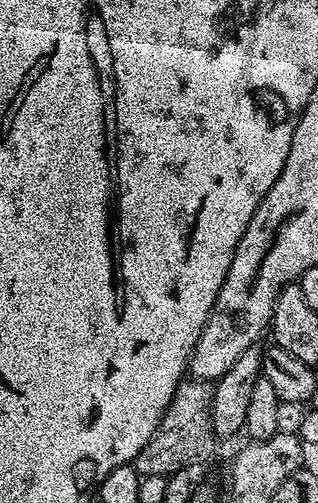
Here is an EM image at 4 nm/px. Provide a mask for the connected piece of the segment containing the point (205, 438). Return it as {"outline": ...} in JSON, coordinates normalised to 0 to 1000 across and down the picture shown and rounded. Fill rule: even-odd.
{"outline":[[[601,750],[560,763],[497,853],[421,917],[428,938],[440,946],[525,948],[553,936],[616,932],[626,920],[648,918],[676,901],[686,875],[667,851],[667,773],[664,759]]]}

